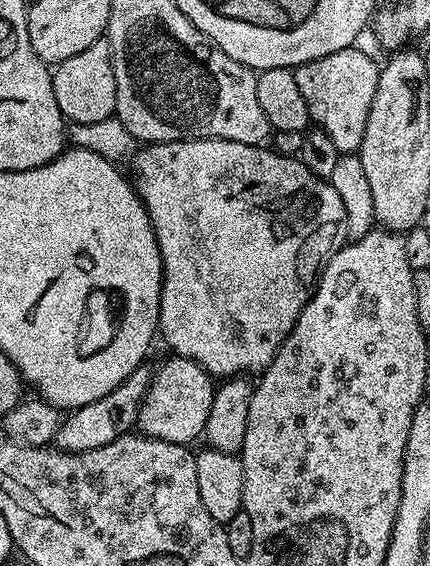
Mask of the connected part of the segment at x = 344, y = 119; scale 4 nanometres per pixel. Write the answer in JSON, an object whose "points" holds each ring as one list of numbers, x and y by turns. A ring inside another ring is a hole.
{"points":[[358,46,324,54,324,58,309,60,293,69,296,86,308,102,311,121,332,138,332,146,339,154,357,153,364,138,364,126,368,126,368,110,372,110,372,98,376,95,376,82,380,71,379,61,374,61]]}

